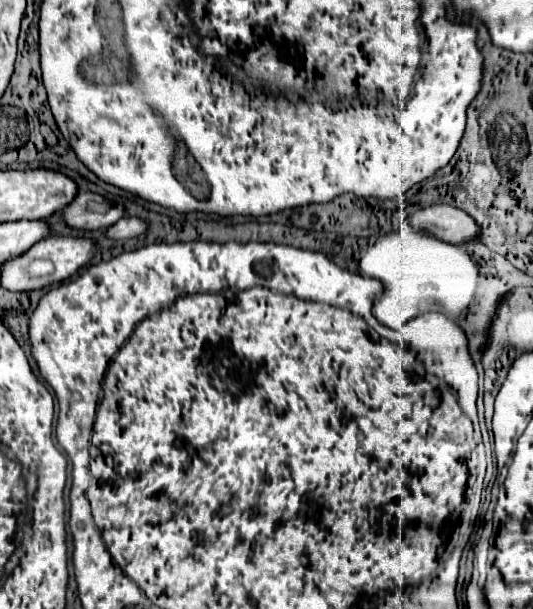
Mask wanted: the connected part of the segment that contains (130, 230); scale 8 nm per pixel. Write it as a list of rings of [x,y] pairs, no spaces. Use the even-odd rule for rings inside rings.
[[[121,218],[119,222],[115,222],[113,226],[109,226],[105,230],[105,236],[107,238],[113,238],[113,240],[125,240],[125,238],[135,238],[139,234],[143,234],[147,230],[147,224],[139,218]]]

